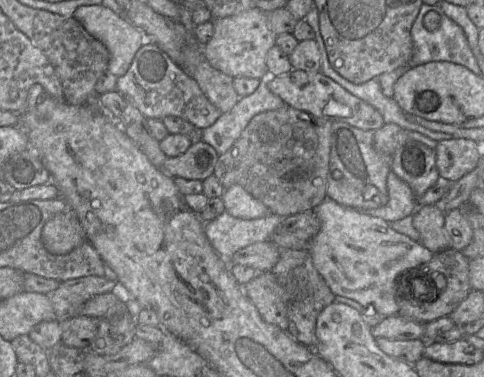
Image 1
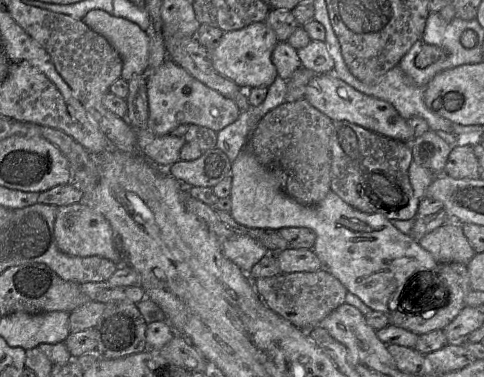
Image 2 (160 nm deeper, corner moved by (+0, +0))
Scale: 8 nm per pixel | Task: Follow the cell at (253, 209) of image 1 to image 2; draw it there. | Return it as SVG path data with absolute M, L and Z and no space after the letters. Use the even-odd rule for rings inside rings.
M246 149L232 162L230 176L230 214L238 224L258 229L305 227L313 230L316 234L313 251L323 267L372 311L388 314L389 302L398 287L406 283L410 275L412 278L423 276L424 272L433 273L438 264L418 241L400 232L386 217L361 212L333 191L318 204L299 204L284 192L286 174L278 167L262 165Z

